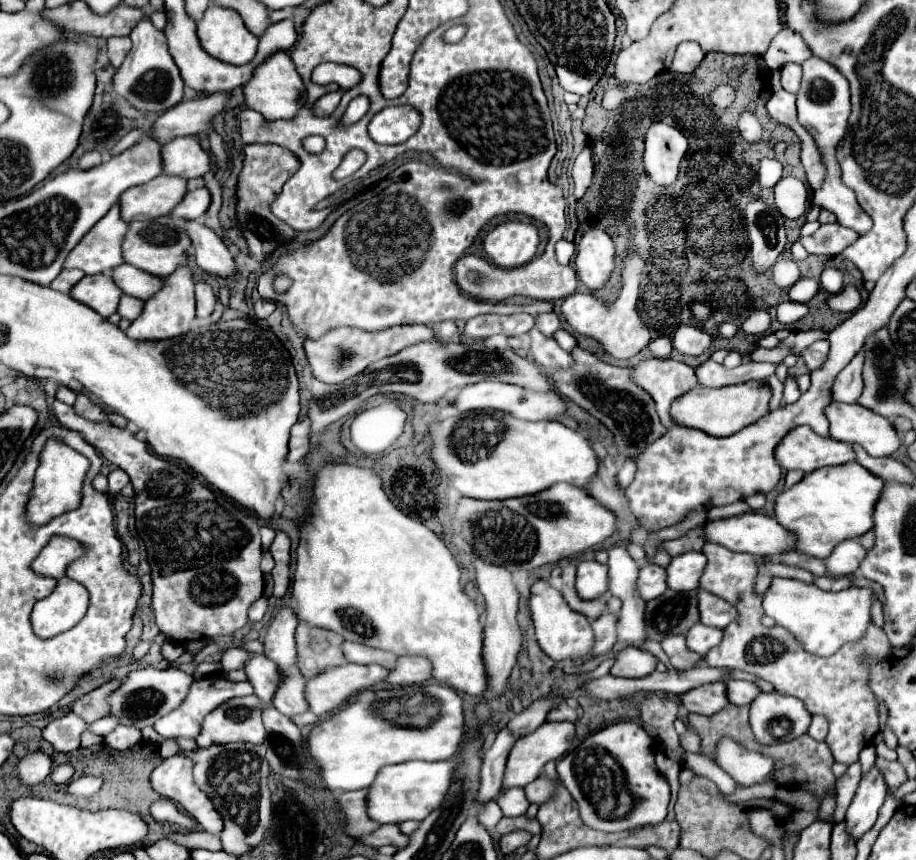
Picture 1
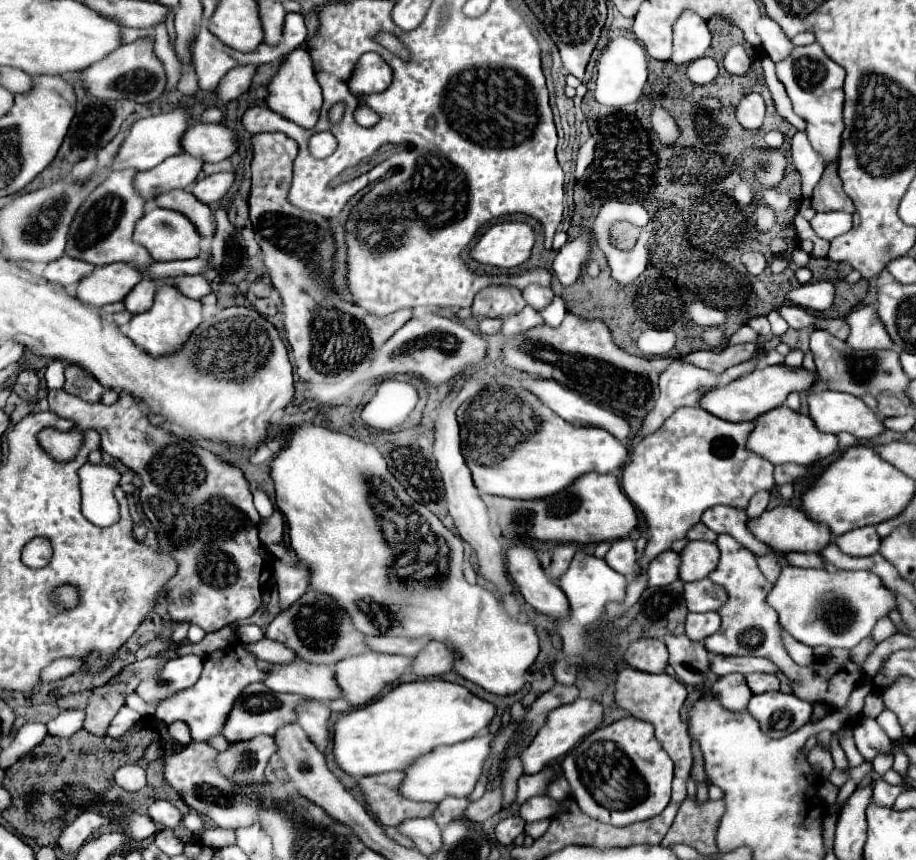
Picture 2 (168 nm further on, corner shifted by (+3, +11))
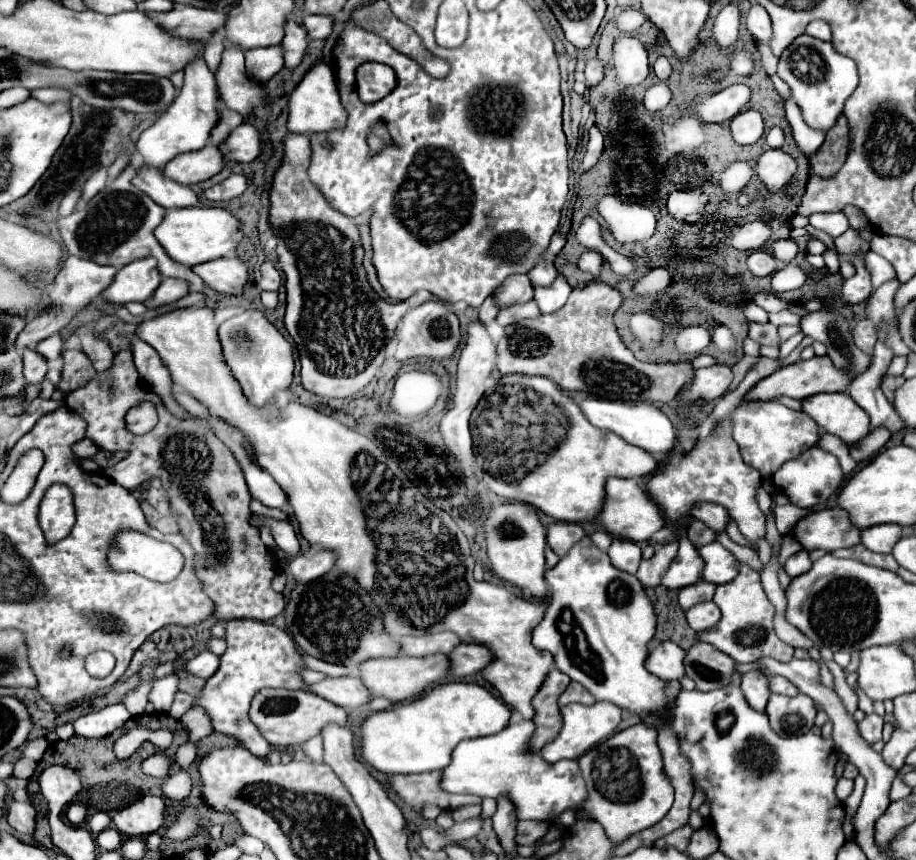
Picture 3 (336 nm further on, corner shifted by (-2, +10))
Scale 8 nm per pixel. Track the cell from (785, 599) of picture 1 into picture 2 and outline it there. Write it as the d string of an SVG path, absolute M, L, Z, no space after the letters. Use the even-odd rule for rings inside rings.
M796 566L782 568L766 600L778 612L782 628L810 648L854 648L862 638L872 634L876 620L896 606L894 594L884 588L880 578L872 572L828 572Z

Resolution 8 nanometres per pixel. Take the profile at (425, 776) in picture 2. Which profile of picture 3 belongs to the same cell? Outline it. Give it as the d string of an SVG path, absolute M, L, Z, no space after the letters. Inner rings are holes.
M517 721L495 735L461 741L453 751L451 765L443 771L441 789L449 793L491 797L495 801L507 797L515 805L517 819L549 823L563 811L579 811L585 803L587 789L577 761L547 763L541 753L529 749L531 737L533 721Z

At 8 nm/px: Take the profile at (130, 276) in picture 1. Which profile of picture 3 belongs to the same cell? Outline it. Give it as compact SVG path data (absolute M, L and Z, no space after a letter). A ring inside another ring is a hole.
M223 257L195 265L193 271L205 281L207 287L225 295L239 295L249 283L249 267L239 257Z

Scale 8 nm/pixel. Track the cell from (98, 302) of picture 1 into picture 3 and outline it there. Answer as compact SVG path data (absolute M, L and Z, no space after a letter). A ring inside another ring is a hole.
M155 257L139 259L119 269L103 297L117 305L125 305L129 301L147 301L161 285L161 279L163 277L157 269Z

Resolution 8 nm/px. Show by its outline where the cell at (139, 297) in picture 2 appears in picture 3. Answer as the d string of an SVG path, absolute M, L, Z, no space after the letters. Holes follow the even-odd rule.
M163 279L161 287L147 301L147 305L149 307L163 307L163 305L179 301L187 293L189 293L189 285L185 285L185 281L181 281L181 279Z

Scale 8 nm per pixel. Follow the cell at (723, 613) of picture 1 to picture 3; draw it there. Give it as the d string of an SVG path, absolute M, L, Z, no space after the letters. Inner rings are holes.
M701 581L701 583L697 583L697 585L683 587L683 589L679 591L679 605L681 605L681 609L687 611L689 607L693 607L693 605L697 605L697 603L703 603L703 601L713 599L715 589L717 589L717 585L715 585L715 583L709 583L709 581Z

